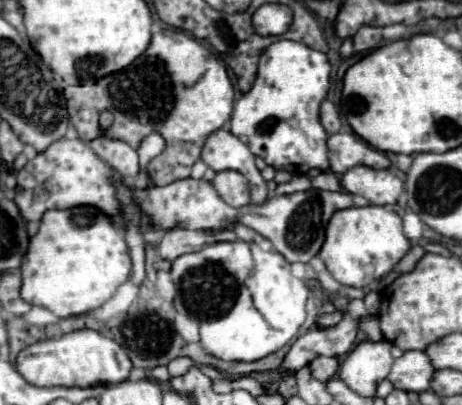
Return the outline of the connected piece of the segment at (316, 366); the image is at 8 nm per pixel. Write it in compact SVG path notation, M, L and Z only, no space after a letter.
M316 357L310 361L312 377L318 381L330 381L338 371L338 361L334 357Z

